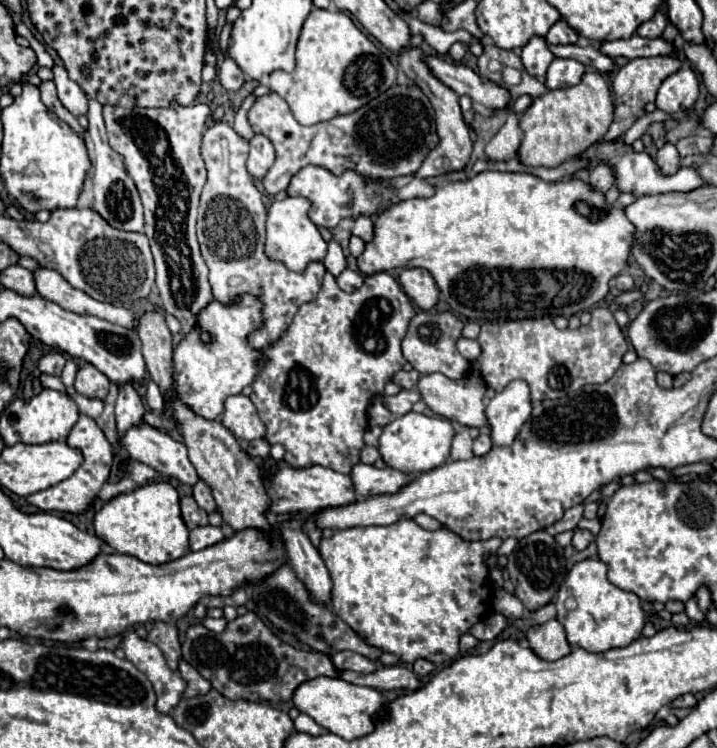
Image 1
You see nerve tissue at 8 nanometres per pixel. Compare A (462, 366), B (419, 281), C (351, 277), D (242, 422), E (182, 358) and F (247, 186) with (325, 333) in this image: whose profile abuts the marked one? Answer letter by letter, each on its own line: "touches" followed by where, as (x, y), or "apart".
A: touches (404, 337)
B: touches (406, 293)
C: touches (345, 290)
D: touches (258, 415)
E: touches (262, 369)
F: touches (296, 312)

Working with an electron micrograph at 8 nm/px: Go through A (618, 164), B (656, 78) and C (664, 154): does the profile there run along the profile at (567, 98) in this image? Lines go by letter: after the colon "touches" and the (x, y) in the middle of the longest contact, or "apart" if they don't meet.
A: touches (587, 148)
B: touches (613, 108)
C: apart

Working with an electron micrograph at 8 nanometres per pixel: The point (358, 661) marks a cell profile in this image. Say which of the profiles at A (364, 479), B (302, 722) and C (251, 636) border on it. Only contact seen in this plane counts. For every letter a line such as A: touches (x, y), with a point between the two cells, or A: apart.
A: apart
B: apart
C: touches (333, 664)

